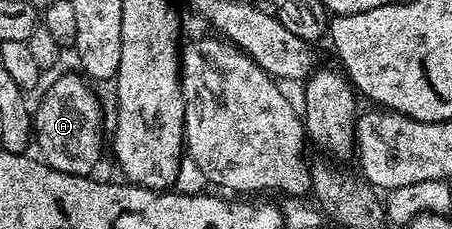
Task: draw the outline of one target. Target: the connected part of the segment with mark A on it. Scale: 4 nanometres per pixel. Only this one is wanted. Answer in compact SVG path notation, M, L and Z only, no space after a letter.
M77 73L74 74L64 74L58 77L45 92L38 108L36 109L35 107L33 113L34 144L35 147L38 146L42 150L43 153L41 153L41 155L44 163L49 164L52 169L58 170L60 173L74 174L75 176L86 176L93 173L94 170L92 169L95 168L96 162L102 154L102 108L97 96L90 88L92 86L81 75L78 75Z

